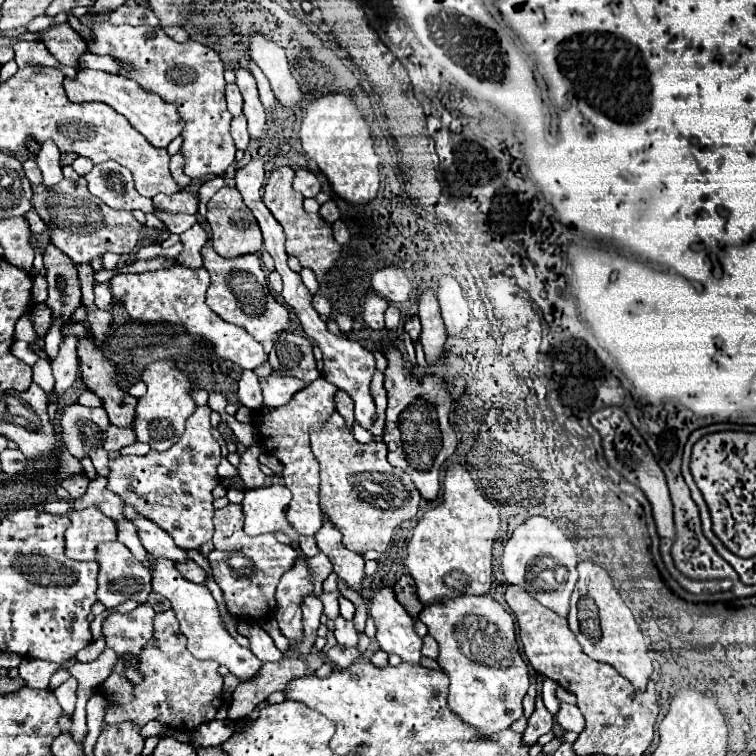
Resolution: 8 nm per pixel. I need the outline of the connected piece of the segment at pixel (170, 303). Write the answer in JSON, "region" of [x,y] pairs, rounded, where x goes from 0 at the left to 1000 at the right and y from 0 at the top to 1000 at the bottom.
{"region":[[[228,351],[222,356],[209,356],[209,358],[193,358],[193,361],[180,361],[180,364],[153,364],[146,369],[148,374],[148,388],[164,398],[164,406],[177,422],[185,425],[222,425],[222,427],[235,427],[246,433],[246,438],[257,448],[267,448],[280,454],[280,464],[320,488],[339,488],[347,480],[354,478],[354,470],[349,467],[347,456],[328,443],[323,435],[299,427],[291,422],[286,414],[278,411],[278,406],[270,401],[270,388],[275,382],[275,358],[267,356],[249,356],[243,351]]]}

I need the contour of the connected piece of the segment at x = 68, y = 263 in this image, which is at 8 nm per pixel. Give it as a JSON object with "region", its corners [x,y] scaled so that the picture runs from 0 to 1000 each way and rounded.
{"region":[[[63,324],[58,332],[58,353],[63,369],[63,396],[61,403],[69,409],[71,417],[85,422],[82,440],[85,443],[106,443],[111,446],[114,433],[108,427],[90,430],[93,417],[108,403],[106,401],[106,374],[101,369],[101,353],[95,343],[79,337],[74,327]]]}

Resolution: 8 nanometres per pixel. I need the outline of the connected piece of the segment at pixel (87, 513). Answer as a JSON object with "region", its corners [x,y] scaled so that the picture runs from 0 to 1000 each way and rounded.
{"region":[[[130,671],[90,679],[93,697],[87,700],[87,734],[103,742],[122,742],[127,724],[138,716],[153,716],[153,692],[140,684]]]}

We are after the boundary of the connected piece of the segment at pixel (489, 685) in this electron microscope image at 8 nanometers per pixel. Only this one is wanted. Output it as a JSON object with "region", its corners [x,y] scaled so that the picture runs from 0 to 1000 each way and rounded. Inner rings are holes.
{"region":[[[648,787],[582,792],[563,800],[553,819],[566,829],[566,837],[579,851],[577,874],[595,898],[593,933],[608,951],[630,962],[638,972],[648,972],[648,967],[672,964],[683,951],[690,948],[690,925],[701,909],[698,880],[685,861],[680,821],[659,795],[653,795]],[[622,853],[667,853],[667,885],[635,877],[640,866],[632,866],[630,861],[624,866]],[[664,914],[669,914],[669,922],[664,922]]]}

